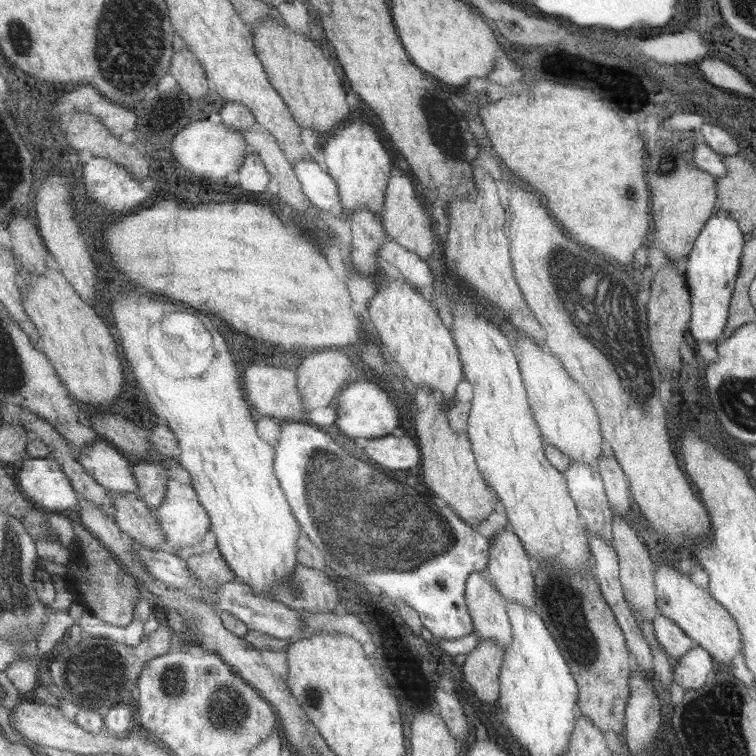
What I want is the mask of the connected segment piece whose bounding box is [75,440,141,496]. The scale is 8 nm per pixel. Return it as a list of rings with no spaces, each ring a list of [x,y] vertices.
[[[97,440],[93,446],[83,450],[81,454],[75,452],[77,460],[87,468],[91,476],[97,478],[99,484],[109,488],[115,494],[137,494],[141,492],[139,480],[129,464],[129,456],[121,452],[117,446],[109,444],[107,440]]]

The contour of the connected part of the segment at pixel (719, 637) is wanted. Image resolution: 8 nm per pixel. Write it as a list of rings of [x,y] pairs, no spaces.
[[[655,564],[653,584],[655,584],[655,596],[657,596],[655,602],[661,614],[673,620],[685,632],[685,636],[689,636],[699,648],[705,648],[705,652],[711,658],[729,666],[731,670],[731,664],[733,664],[731,660],[743,654],[743,636],[739,632],[739,624],[735,622],[735,618],[719,602],[715,602],[713,596],[699,590],[699,586],[691,584],[687,576],[679,574],[679,570],[675,572],[667,564]]]

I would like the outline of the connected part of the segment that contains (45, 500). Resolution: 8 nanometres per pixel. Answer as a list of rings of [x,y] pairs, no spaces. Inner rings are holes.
[[[25,458],[17,476],[23,494],[45,512],[71,514],[79,506],[81,494],[71,484],[59,460]]]

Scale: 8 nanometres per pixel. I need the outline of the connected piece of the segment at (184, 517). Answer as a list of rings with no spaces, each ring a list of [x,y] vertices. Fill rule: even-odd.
[[[171,480],[167,486],[167,500],[155,510],[163,532],[167,532],[167,544],[173,548],[193,546],[205,540],[213,528],[211,514],[199,500],[199,492],[193,484]]]

